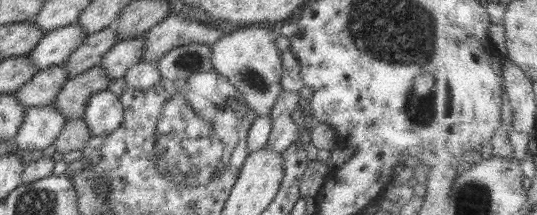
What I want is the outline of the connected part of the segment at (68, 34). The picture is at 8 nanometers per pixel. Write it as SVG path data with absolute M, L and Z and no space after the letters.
M69 24L42 35L28 60L38 70L66 64L68 58L84 40L85 32L78 24Z

